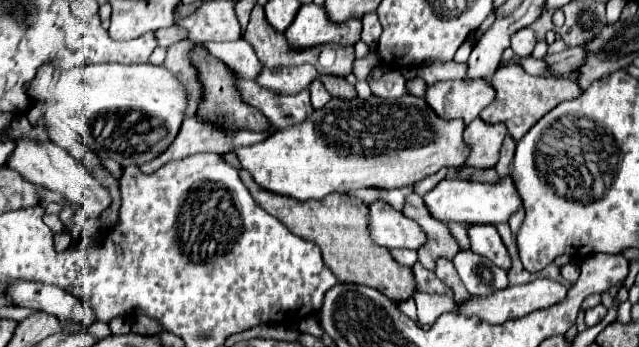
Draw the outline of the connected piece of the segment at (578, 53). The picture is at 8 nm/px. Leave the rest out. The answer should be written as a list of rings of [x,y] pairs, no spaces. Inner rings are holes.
[[[566,48],[558,54],[546,54],[544,62],[554,76],[568,76],[584,60],[584,48]]]

